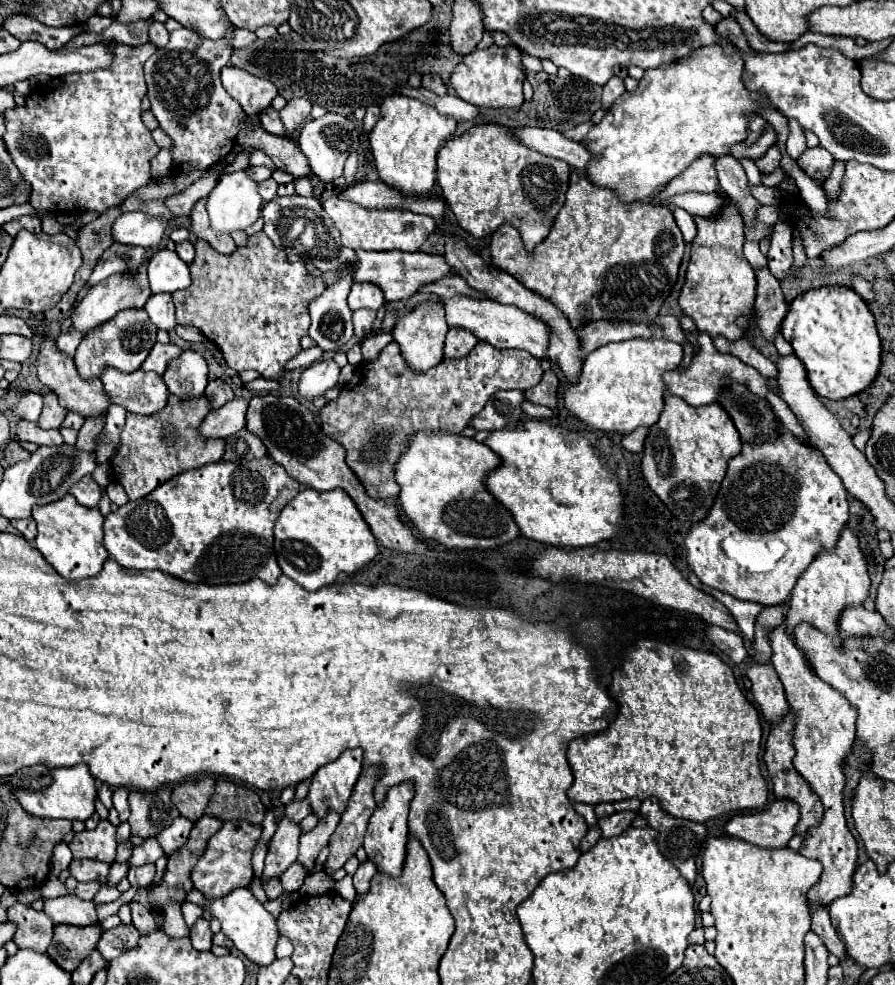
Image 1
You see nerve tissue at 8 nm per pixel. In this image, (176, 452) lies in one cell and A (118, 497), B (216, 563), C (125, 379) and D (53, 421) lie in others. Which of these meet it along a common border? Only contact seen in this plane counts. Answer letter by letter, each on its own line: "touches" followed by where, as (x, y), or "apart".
A: touches (123, 488)
B: touches (175, 476)
C: touches (159, 411)
D: apart

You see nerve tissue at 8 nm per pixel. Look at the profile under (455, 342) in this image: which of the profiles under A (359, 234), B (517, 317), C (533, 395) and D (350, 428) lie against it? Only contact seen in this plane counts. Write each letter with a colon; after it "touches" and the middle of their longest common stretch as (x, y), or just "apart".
A: apart
B: touches (466, 331)
C: apart
D: touches (464, 356)

